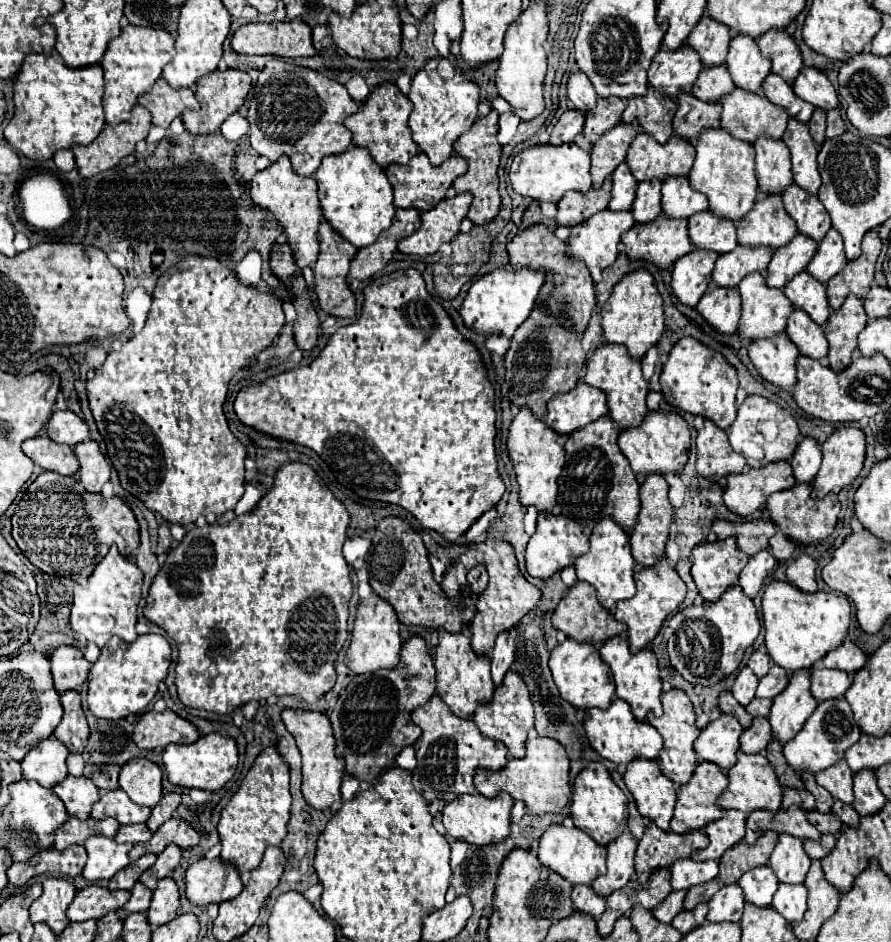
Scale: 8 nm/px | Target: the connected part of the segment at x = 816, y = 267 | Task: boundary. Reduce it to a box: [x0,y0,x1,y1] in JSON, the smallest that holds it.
[807,228,847,284]

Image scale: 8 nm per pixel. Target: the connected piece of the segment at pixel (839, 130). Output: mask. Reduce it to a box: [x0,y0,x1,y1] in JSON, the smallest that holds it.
[827,106,845,138]

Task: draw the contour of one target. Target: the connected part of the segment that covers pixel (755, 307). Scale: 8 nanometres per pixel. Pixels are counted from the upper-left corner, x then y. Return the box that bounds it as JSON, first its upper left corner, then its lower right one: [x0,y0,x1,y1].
[739,272,793,344]

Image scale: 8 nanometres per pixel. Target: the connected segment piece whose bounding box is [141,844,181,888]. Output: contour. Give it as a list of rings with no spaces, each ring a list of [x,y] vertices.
[[[169,844],[169,846],[157,856],[155,866],[151,866],[147,872],[143,872],[141,880],[143,880],[149,888],[153,888],[155,880],[161,880],[161,878],[169,876],[169,872],[179,864],[179,860],[181,860],[181,848],[179,848],[177,844]]]

